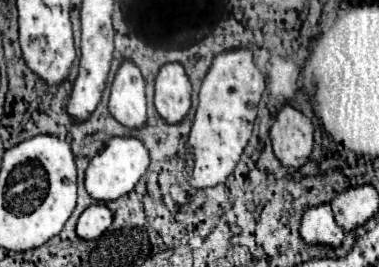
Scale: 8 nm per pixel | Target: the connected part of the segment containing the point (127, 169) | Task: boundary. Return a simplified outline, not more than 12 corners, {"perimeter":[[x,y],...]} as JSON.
{"perimeter":[[112,137],[88,163],[96,201],[134,189],[150,163],[134,137]]}

